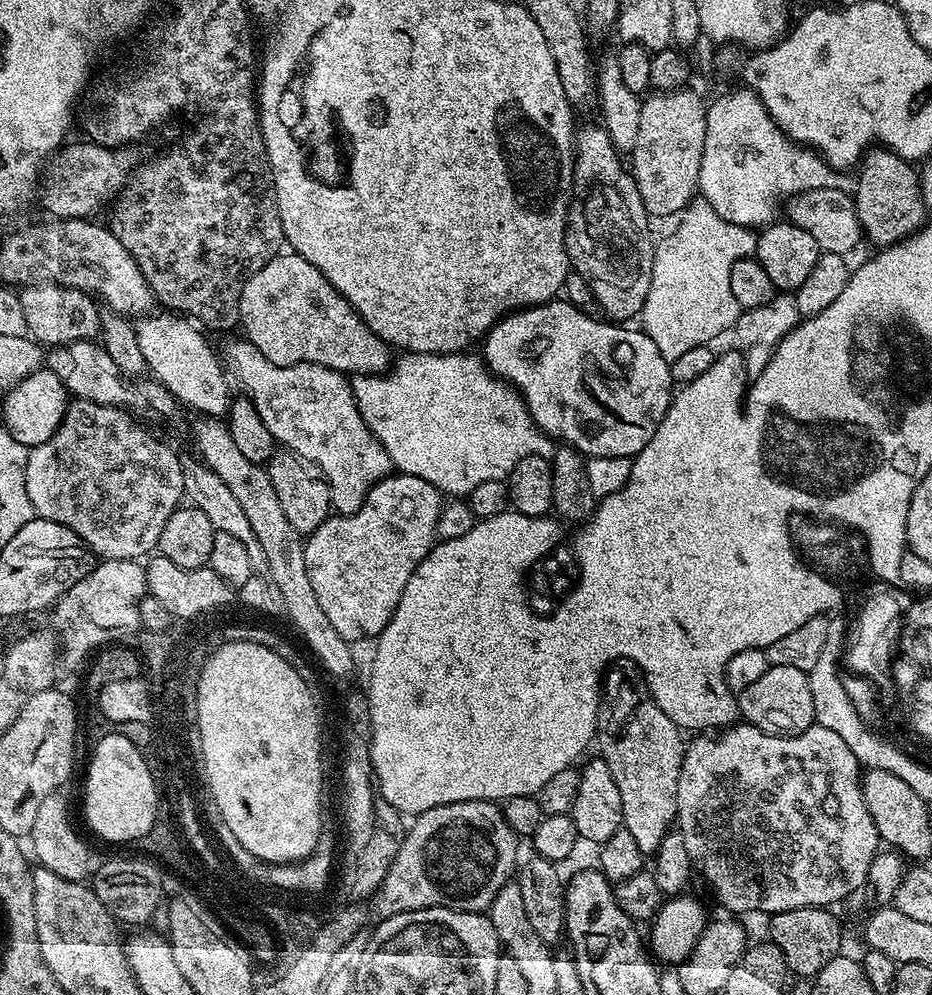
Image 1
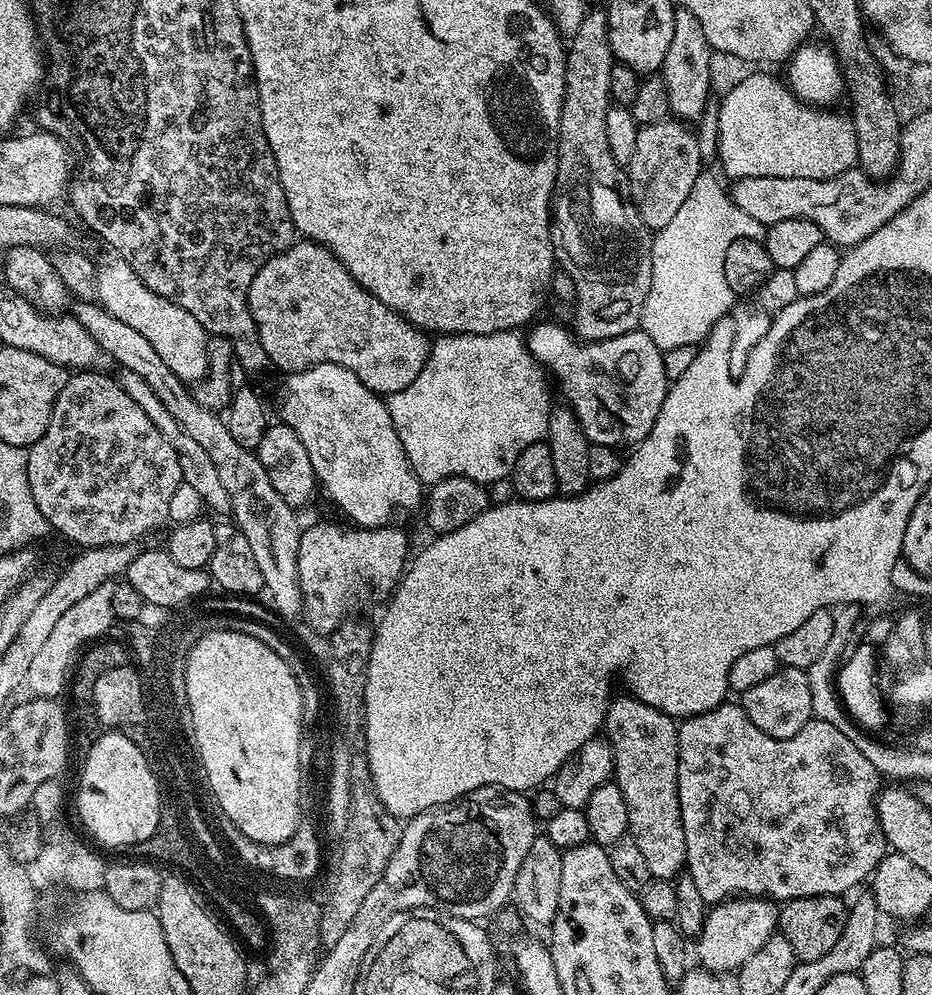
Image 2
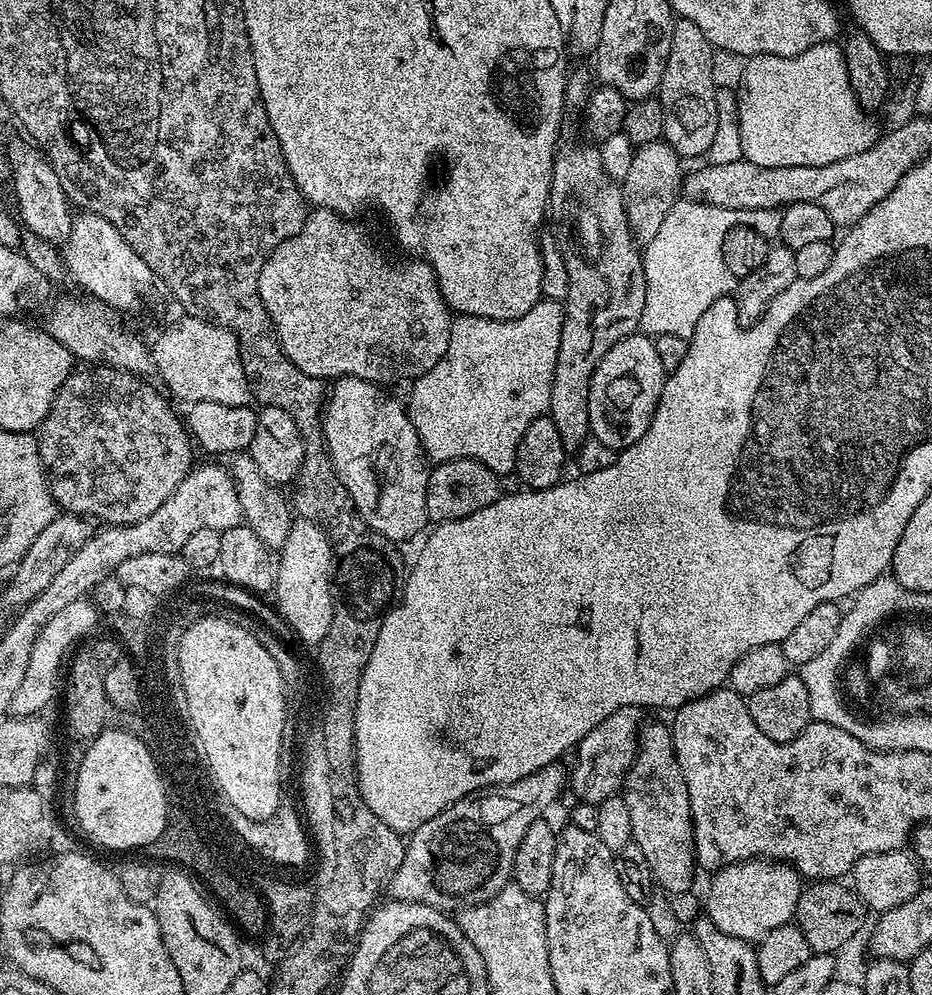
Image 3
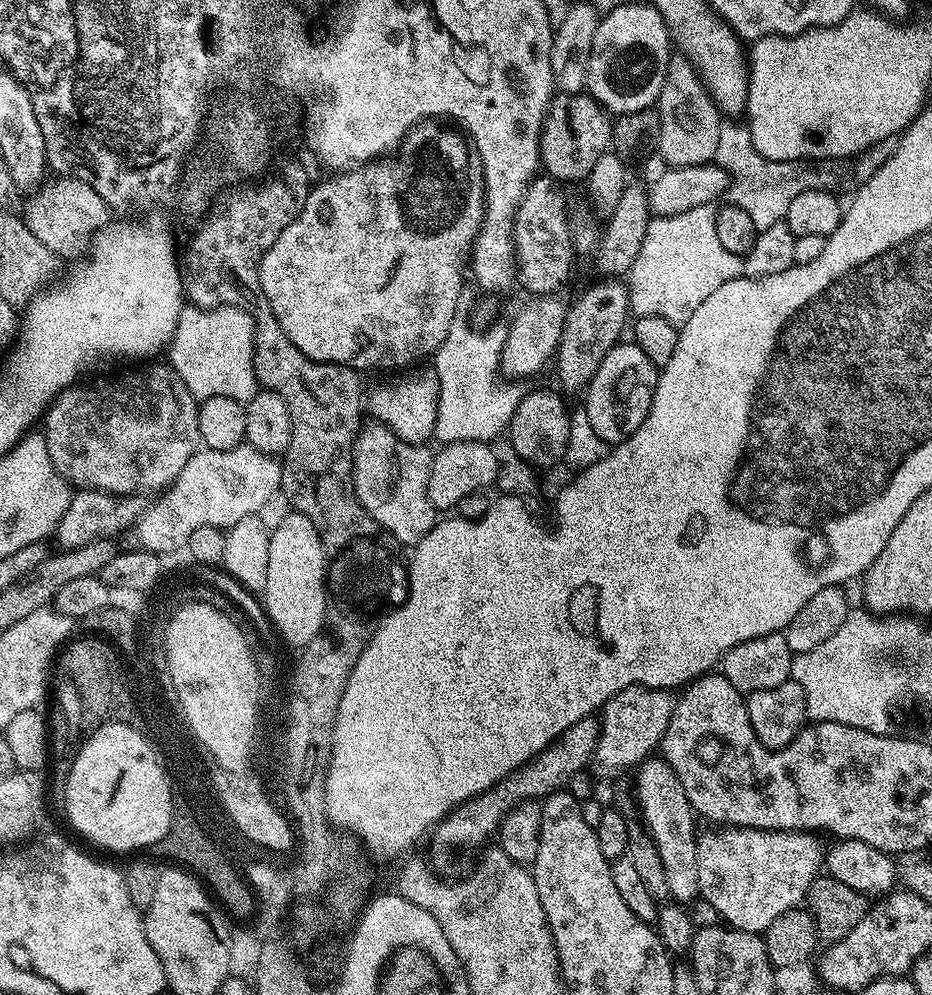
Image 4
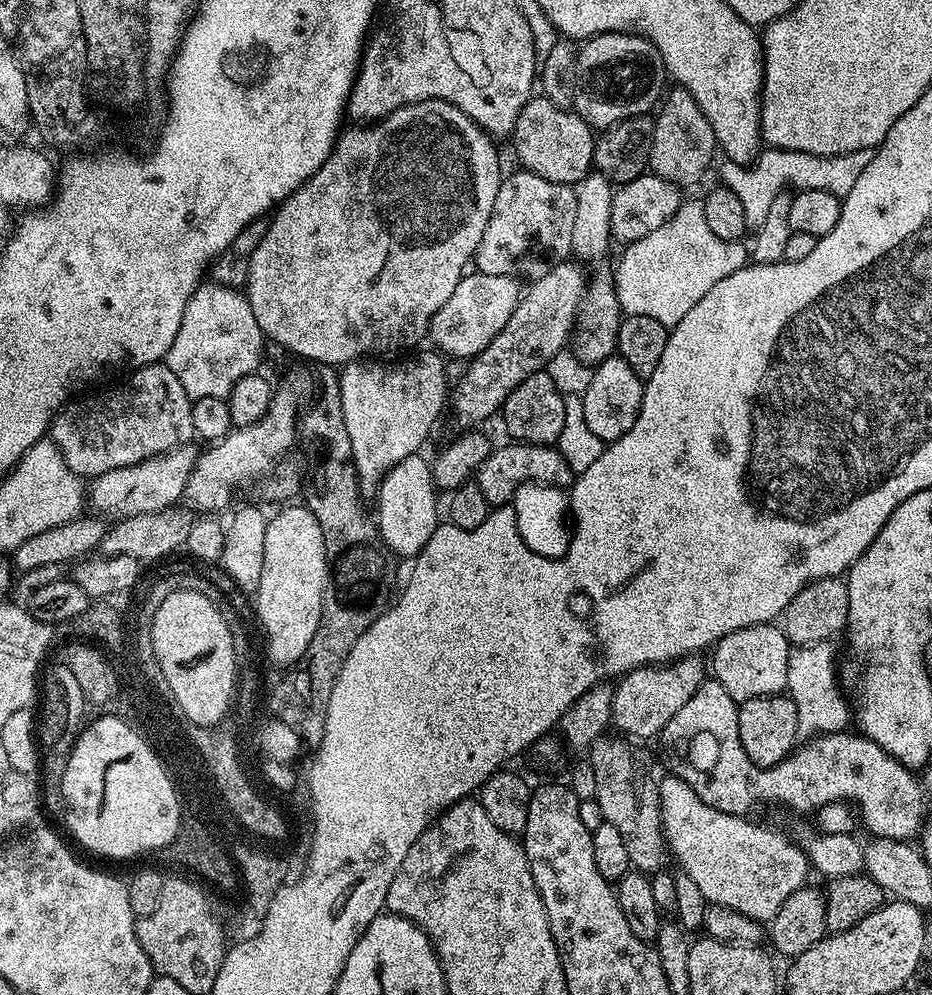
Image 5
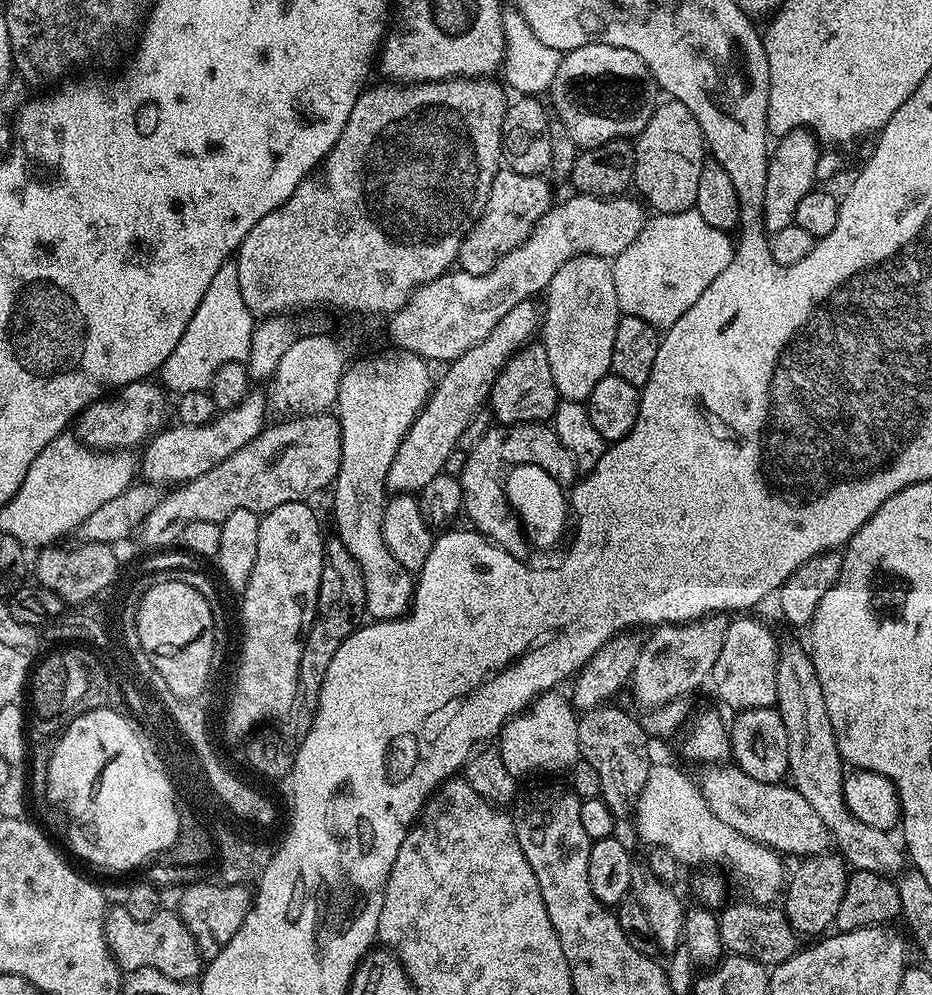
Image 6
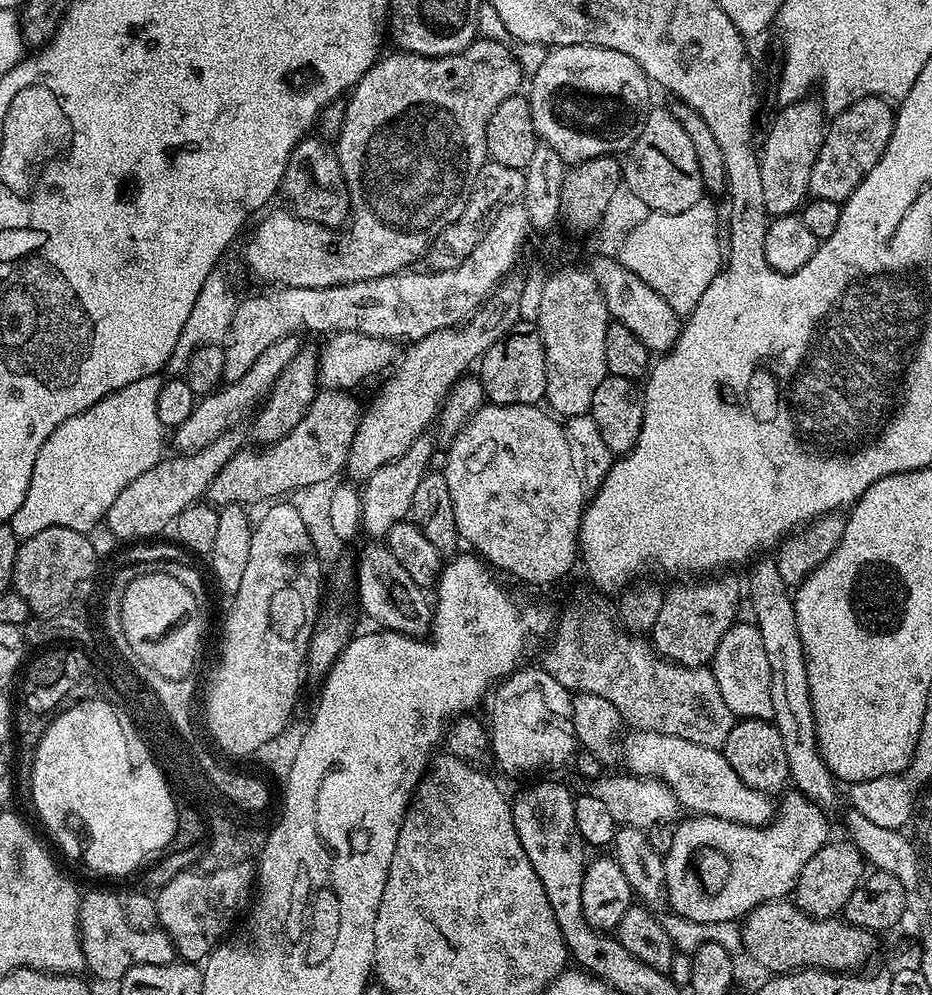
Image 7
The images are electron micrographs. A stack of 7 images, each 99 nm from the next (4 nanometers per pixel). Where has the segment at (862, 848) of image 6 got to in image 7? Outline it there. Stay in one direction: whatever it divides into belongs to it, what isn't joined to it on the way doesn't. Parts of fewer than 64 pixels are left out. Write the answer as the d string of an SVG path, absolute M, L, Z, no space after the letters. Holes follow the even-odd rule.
M773 559L760 561L746 580L750 588L753 621L762 636L766 658L770 665L770 698L773 699L772 723L782 737L785 747L789 779L797 791L821 806L836 800L837 777L828 769L817 746L813 703L810 702L809 675L806 674L805 652L798 634L795 599L790 586L778 573Z

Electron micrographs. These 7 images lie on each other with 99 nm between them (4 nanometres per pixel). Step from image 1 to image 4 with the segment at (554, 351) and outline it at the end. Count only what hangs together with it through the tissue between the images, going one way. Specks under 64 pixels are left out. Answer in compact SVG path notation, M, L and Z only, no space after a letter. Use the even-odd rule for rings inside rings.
M621 342L612 347L610 354L602 358L602 366L598 366L592 383L586 389L585 400L582 400L582 406L588 411L590 426L594 426L598 438L615 446L630 438L630 434L642 426L652 405L657 375L658 366L650 362L650 358L646 358L634 342Z

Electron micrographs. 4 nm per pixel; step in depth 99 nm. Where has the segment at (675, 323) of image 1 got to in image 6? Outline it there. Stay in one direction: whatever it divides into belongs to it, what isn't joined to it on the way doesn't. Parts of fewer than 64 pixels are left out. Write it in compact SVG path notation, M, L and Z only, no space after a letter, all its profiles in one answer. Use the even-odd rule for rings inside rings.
M694 210L653 217L645 223L642 234L611 261L614 290L623 315L642 318L642 322L650 322L658 330L667 330L702 298L706 286L730 266L734 240L729 233L714 230Z

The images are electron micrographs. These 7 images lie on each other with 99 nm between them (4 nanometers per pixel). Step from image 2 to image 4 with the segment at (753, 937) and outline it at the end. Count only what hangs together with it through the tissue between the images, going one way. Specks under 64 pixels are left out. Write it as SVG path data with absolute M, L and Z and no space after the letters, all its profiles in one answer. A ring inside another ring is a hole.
M721 827L719 830L708 830L712 832L701 831L696 841L698 850L698 886L700 887L701 897L718 910L721 921L729 928L736 928L739 932L758 932L763 934L782 914L786 914L791 908L799 908L805 903L808 891L817 876L821 875L822 865L825 863L825 845L820 845L821 837L811 832L766 832L757 828L726 828Z

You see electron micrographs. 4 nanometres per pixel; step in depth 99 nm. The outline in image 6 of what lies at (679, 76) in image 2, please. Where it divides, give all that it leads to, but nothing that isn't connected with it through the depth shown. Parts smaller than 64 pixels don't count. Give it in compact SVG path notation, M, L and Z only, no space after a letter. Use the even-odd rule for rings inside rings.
M671 98L665 99L665 101L665 104L664 101L657 103L650 122L646 122L646 126L639 136L635 137L634 188L641 192L639 195L646 201L647 207L656 208L652 210L657 213L687 212L696 207L698 178L702 174L702 166L706 163L706 145L702 130L698 126L698 118L694 118L694 114L690 114L690 110L686 110L686 106L682 106L682 102Z

